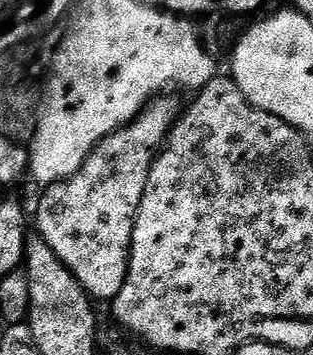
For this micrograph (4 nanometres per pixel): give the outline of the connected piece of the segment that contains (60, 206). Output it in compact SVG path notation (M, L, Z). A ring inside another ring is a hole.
M165 92L150 100L132 122L106 136L94 148L91 156L87 156L83 168L79 168L75 176L44 187L40 191L36 233L43 240L47 240L47 244L51 244L51 252L55 252L59 260L63 260L63 264L73 273L75 280L79 280L79 284L90 298L98 303L112 303L113 299L119 296L119 292L123 292L129 267L129 249L135 232L135 216L139 212L139 204L147 188L147 176L151 172L153 161L169 141L173 125L183 113L182 103L177 103L171 95L172 93Z

